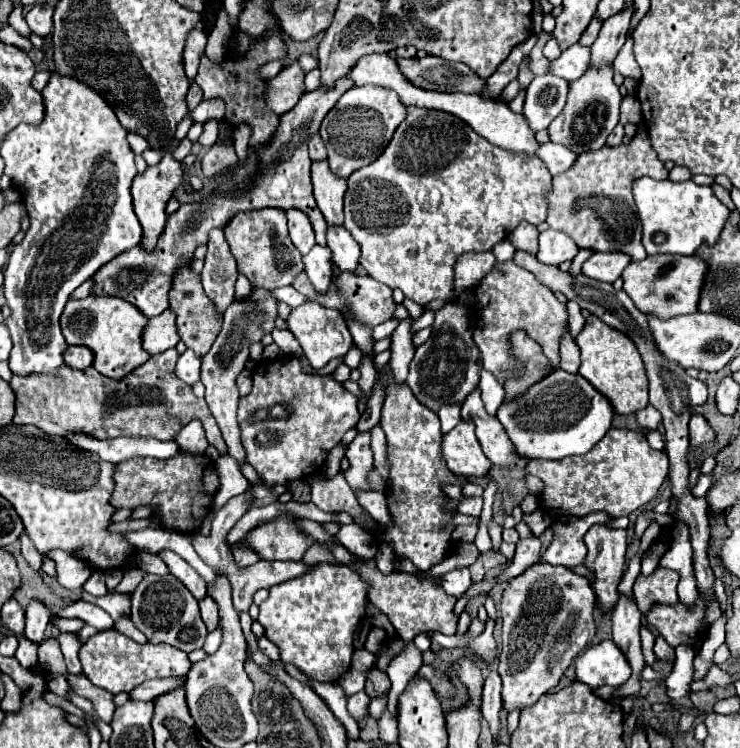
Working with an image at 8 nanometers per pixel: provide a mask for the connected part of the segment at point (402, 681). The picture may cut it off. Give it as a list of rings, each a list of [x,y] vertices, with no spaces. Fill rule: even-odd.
[[[410,642],[406,652],[398,654],[396,658],[390,660],[386,674],[392,682],[390,694],[388,694],[388,712],[396,718],[398,716],[398,698],[404,692],[404,688],[408,686],[408,682],[416,676],[418,668],[422,666],[422,654],[420,650]]]

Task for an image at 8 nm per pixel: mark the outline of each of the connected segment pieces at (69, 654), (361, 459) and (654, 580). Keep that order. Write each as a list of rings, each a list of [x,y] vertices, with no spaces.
[[[64,632],[64,634],[60,634],[56,640],[58,640],[60,650],[62,650],[62,654],[64,654],[68,672],[80,674],[80,672],[82,672],[82,666],[80,666],[80,660],[78,660],[78,650],[80,650],[82,642],[80,642],[78,634],[74,634],[74,632]]]
[[[358,432],[356,438],[348,444],[346,458],[350,462],[350,470],[344,472],[348,484],[352,490],[362,488],[362,490],[372,490],[366,482],[366,474],[372,468],[372,450],[370,450],[370,432]]]
[[[658,568],[650,576],[638,576],[634,584],[634,594],[642,614],[648,612],[650,604],[654,602],[676,604],[678,602],[676,586],[678,586],[678,574],[666,568]]]

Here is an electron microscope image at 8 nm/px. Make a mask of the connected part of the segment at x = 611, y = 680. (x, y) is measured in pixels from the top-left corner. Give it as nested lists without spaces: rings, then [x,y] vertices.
[[[612,640],[590,646],[576,658],[576,678],[592,688],[622,686],[632,676],[632,668]]]

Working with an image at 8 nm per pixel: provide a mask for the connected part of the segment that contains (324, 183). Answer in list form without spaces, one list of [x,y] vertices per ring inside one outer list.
[[[314,160],[312,162],[312,186],[314,186],[314,198],[326,222],[342,224],[344,222],[342,198],[346,192],[346,178],[336,176],[330,170],[328,160]]]

